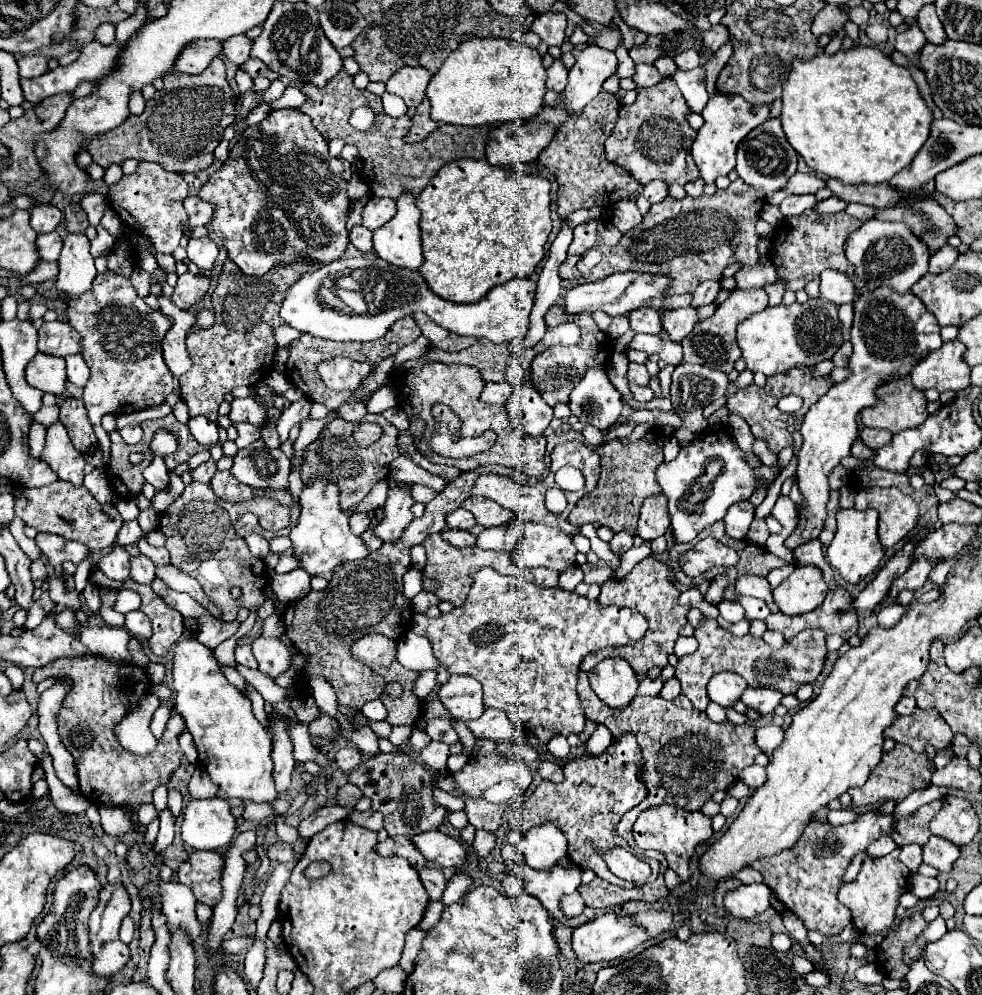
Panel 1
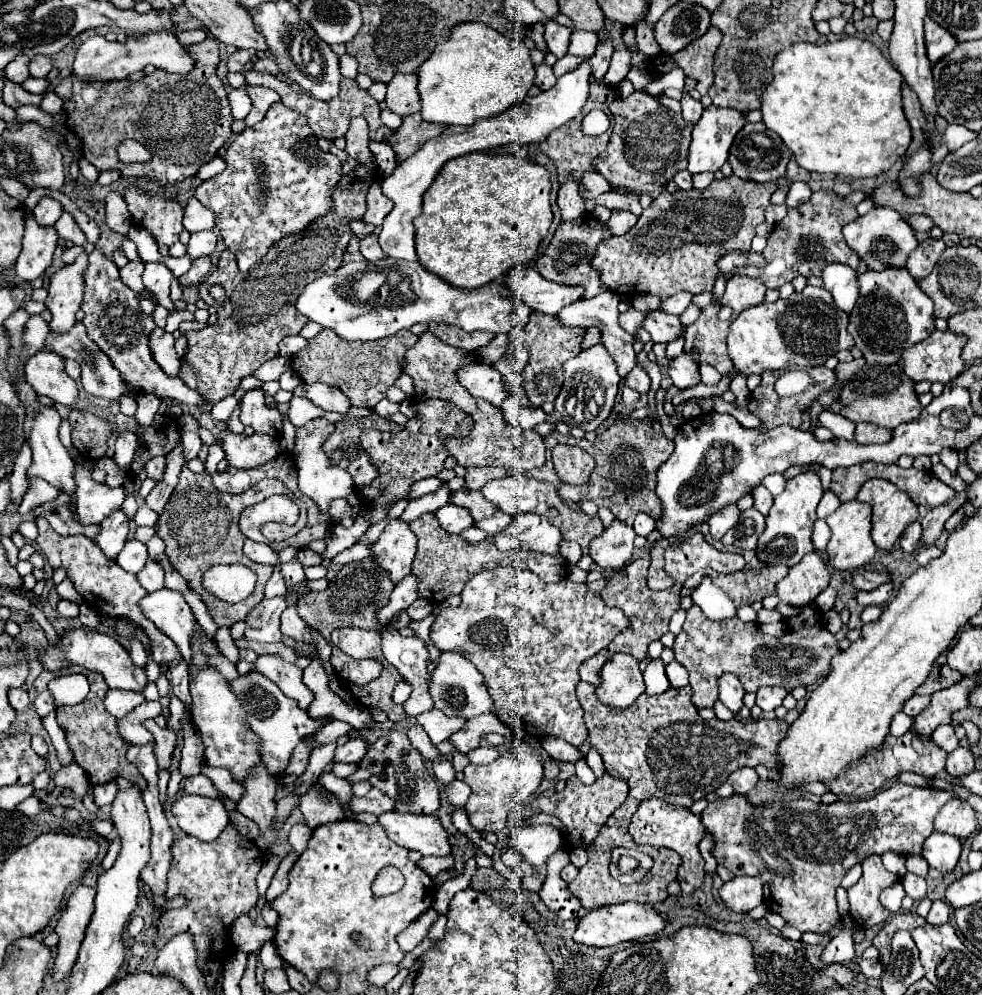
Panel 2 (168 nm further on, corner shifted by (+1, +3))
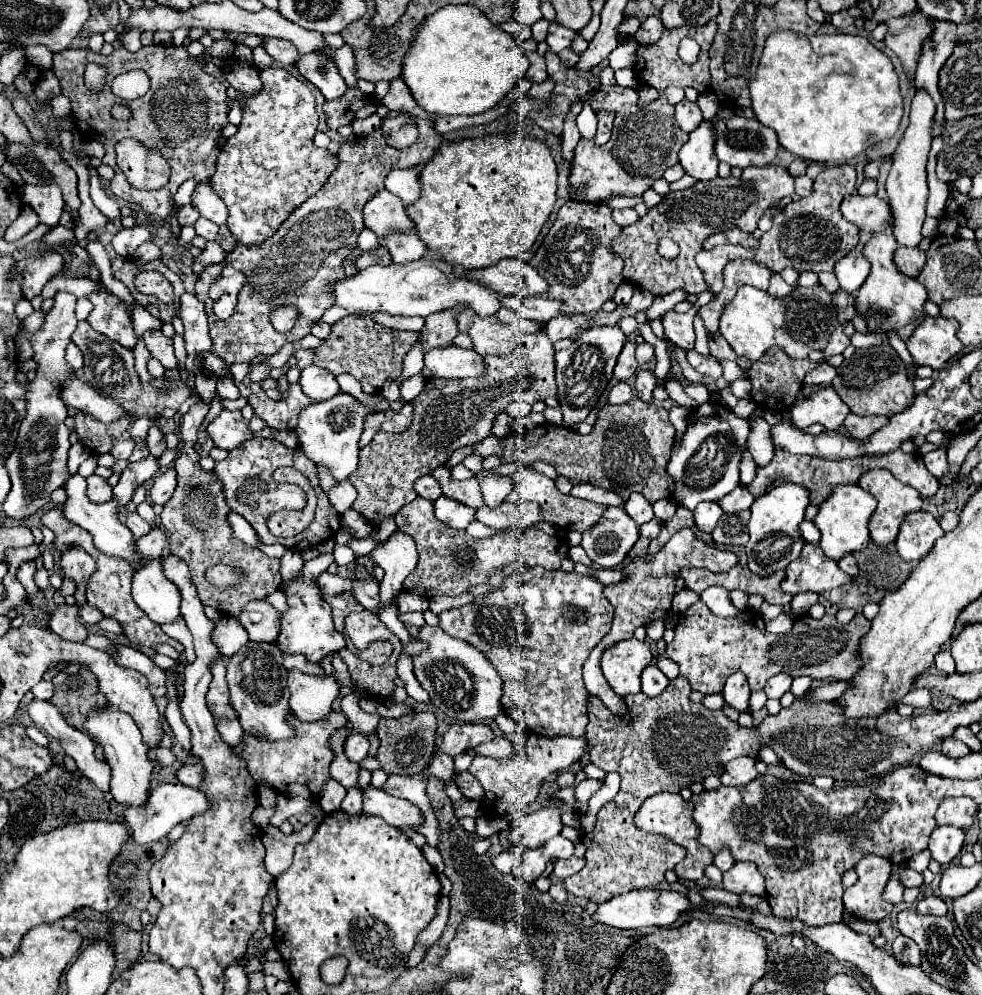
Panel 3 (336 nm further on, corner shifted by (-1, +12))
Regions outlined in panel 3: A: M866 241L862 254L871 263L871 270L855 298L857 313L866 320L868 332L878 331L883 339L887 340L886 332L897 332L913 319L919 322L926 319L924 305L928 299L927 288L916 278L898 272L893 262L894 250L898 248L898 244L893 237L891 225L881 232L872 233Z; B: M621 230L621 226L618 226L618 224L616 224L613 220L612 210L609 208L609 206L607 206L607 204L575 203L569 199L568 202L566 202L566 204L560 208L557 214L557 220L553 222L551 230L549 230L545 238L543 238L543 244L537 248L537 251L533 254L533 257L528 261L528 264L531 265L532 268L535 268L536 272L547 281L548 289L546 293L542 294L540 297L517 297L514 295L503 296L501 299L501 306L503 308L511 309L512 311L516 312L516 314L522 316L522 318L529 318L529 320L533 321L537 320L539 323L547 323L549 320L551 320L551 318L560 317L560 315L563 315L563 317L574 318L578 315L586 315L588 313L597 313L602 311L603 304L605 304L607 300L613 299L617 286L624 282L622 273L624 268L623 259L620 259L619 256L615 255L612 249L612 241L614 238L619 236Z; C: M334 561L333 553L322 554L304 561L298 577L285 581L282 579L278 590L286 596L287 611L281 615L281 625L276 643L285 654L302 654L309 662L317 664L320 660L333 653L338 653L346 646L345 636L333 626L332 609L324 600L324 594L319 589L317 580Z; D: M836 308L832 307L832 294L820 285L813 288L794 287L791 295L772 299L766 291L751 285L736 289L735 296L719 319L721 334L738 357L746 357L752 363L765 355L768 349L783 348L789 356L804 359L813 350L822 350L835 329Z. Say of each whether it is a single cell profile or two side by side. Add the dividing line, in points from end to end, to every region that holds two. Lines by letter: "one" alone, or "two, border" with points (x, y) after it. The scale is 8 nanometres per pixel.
A: one
B: two, border (540, 296), (554, 299), (560, 305), (560, 314)
C: one
D: one

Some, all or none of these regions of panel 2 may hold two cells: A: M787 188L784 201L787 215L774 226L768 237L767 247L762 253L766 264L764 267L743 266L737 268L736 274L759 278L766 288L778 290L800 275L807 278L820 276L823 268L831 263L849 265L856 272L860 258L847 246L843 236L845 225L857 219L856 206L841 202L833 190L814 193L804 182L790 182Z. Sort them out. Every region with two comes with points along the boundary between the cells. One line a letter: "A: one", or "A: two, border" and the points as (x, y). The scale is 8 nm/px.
A: two, border (813, 192), (808, 201), (788, 209)

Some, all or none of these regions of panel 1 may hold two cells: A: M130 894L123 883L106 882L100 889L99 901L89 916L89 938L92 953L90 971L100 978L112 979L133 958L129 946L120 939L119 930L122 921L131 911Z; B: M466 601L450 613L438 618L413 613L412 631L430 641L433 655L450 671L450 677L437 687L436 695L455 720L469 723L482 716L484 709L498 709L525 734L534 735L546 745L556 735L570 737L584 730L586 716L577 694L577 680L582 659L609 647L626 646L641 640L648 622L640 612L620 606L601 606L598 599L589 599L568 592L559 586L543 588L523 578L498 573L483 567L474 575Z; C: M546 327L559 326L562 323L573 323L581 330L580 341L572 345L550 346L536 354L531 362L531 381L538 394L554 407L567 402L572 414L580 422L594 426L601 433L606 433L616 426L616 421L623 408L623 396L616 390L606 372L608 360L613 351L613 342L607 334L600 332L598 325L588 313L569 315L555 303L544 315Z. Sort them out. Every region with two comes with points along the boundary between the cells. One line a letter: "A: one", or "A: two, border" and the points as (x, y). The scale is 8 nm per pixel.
A: one
B: two, border (450, 675), (452, 673), (471, 675), (482, 687), (482, 702), (485, 708)
C: two, border (605, 369), (589, 367), (569, 392), (567, 401)

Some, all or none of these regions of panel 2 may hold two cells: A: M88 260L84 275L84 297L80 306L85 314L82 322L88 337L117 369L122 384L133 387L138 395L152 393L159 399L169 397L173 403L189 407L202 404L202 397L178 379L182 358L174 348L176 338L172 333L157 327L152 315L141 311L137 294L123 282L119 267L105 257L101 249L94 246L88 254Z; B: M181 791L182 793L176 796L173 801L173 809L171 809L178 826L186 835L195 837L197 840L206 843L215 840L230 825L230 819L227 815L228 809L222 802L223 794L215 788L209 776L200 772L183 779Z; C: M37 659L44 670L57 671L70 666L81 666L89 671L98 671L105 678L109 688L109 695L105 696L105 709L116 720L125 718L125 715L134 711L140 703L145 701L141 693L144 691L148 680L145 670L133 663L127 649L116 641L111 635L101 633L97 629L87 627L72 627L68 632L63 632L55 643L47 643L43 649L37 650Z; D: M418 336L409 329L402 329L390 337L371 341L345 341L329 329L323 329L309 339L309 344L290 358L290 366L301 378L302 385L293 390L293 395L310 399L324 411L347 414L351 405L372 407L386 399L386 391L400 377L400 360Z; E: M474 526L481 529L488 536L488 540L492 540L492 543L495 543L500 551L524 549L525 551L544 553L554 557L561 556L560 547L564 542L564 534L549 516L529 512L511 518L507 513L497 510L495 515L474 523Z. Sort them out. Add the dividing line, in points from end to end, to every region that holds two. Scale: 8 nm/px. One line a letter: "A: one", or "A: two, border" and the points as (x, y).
A: two, border (156, 326), (148, 337), (151, 356), (170, 376), (177, 378)
B: two, border (182, 793), (203, 794), (221, 799)
C: two, border (109, 689), (111, 687), (123, 688), (140, 692)
D: two, border (302, 383), (321, 382), (336, 386), (350, 400), (351, 404)
E: two, border (512, 518), (511, 522), (491, 539)

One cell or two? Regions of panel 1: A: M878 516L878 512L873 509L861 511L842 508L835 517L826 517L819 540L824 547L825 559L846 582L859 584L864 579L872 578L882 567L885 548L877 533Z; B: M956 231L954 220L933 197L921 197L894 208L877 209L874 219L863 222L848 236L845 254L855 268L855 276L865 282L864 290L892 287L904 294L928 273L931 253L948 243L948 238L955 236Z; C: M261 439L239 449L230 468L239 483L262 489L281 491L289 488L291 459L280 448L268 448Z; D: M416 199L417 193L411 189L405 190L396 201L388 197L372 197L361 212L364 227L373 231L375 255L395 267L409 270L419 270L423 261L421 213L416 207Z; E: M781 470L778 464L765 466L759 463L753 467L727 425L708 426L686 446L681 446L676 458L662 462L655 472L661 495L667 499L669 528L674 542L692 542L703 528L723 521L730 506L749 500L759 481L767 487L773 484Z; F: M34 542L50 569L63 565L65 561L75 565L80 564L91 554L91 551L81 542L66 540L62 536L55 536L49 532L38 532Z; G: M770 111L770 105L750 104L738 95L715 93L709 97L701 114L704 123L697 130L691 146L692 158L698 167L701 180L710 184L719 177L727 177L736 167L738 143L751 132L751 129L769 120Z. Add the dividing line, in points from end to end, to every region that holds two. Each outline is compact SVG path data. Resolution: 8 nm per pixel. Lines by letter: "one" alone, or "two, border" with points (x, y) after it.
A: two, border (835, 516), (835, 533), (829, 544), (824, 548)
B: two, border (874, 217), (902, 221), (923, 241), (931, 252)
C: one
D: two, border (396, 201), (395, 213), (386, 223), (373, 231)
E: one
F: one
G: one

